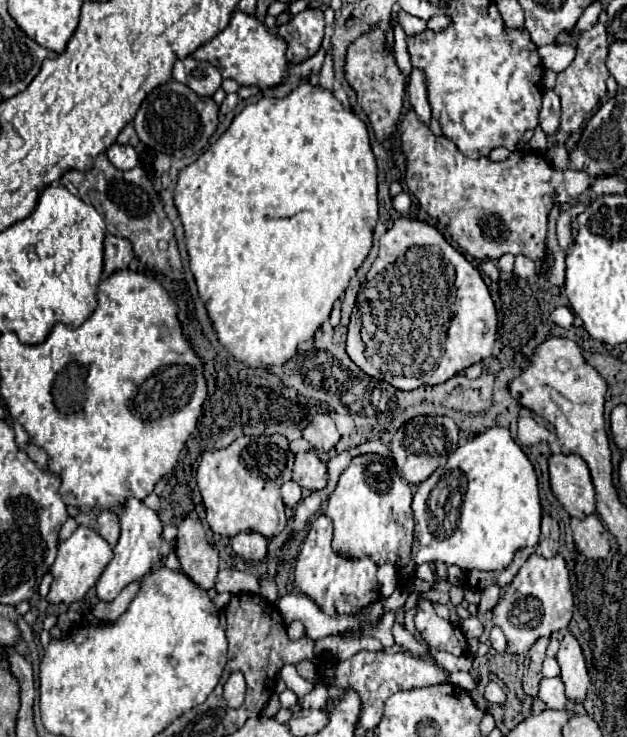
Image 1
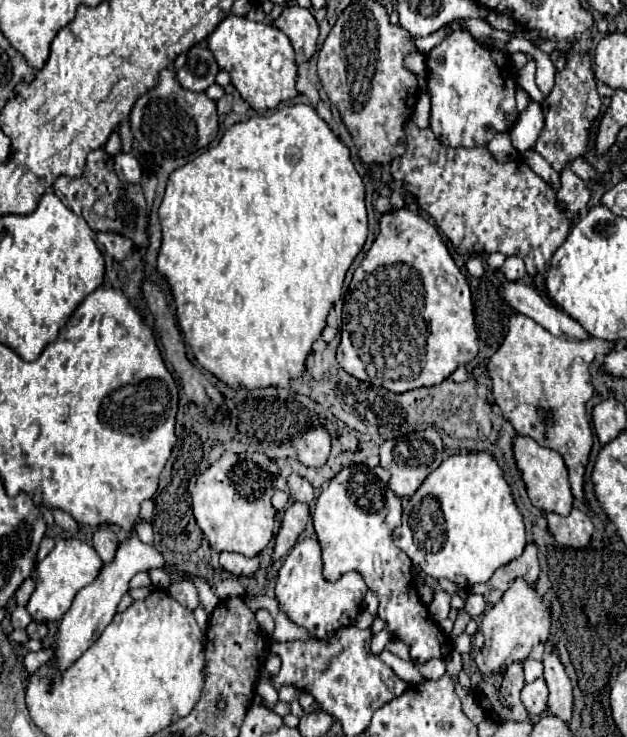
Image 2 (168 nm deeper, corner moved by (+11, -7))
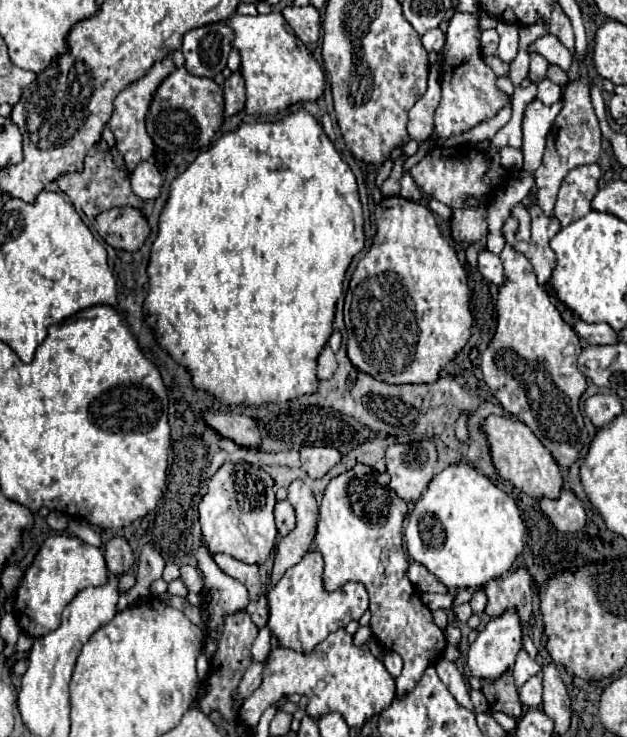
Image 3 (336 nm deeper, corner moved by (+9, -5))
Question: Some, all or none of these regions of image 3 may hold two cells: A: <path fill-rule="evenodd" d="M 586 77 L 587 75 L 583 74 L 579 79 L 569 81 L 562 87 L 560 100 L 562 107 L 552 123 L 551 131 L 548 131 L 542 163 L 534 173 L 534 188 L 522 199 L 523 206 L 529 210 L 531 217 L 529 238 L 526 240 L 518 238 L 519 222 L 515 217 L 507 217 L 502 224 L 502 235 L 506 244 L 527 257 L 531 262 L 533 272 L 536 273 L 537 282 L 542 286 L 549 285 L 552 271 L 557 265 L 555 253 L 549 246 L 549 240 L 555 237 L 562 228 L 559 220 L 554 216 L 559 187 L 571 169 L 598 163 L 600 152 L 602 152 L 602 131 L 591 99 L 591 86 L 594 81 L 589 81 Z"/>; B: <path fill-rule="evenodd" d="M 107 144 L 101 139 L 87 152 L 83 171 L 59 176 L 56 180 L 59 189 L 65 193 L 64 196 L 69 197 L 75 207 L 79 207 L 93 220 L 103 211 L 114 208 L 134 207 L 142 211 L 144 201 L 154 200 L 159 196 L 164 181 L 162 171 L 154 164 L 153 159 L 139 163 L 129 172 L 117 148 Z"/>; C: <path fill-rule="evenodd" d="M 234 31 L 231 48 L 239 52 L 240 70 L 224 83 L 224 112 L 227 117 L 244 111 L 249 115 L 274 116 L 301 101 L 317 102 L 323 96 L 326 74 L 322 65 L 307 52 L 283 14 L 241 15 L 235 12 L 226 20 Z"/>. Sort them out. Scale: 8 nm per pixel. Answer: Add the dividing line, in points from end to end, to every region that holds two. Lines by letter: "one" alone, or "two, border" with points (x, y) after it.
A: two, border (533, 189), (538, 206), (545, 214), (553, 216)
B: two, border (130, 172), (128, 175), (129, 186), (143, 201)
C: two, border (240, 70), (245, 96), (244, 108)

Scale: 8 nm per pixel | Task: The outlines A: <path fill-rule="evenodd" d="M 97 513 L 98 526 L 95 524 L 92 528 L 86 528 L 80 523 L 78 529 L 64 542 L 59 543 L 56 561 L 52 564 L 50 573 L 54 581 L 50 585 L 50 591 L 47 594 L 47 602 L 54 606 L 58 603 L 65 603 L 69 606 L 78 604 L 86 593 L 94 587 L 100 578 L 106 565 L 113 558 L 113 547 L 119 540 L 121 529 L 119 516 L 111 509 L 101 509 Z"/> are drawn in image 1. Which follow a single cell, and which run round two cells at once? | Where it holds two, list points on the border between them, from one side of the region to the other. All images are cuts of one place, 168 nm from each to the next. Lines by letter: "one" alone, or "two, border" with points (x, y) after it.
A: two, border (95, 527), (96, 531), (112, 547)

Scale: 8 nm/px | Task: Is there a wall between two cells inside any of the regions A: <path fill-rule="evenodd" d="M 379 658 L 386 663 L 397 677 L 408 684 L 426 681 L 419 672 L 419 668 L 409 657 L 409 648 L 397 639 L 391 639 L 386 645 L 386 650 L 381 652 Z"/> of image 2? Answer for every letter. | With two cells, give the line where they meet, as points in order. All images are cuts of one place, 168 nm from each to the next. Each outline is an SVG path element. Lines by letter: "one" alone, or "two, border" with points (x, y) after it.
A: two, border (386, 650), (388, 649), (401, 659), (410, 661)

